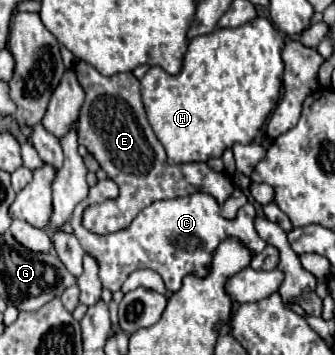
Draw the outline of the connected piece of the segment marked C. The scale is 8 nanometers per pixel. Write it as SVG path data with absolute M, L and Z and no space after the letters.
M112 179L98 181L96 187L90 189L88 197L80 201L70 215L70 225L74 229L74 235L78 237L84 251L98 261L100 281L110 291L118 291L122 283L126 281L126 277L136 269L152 269L160 273L160 277L166 283L166 289L178 291L184 275L188 273L204 275L206 273L214 247L218 247L218 243L230 235L240 237L246 243L246 247L250 247L254 253L260 253L266 247L266 241L254 229L256 211L250 203L246 203L240 209L234 221L228 221L220 215L220 205L216 203L216 199L206 193L194 193L188 197L154 201L142 213L136 215L136 219L130 223L128 229L122 229L114 235L94 235L86 231L82 227L82 211L88 205L102 203L114 197L118 197L118 185Z

